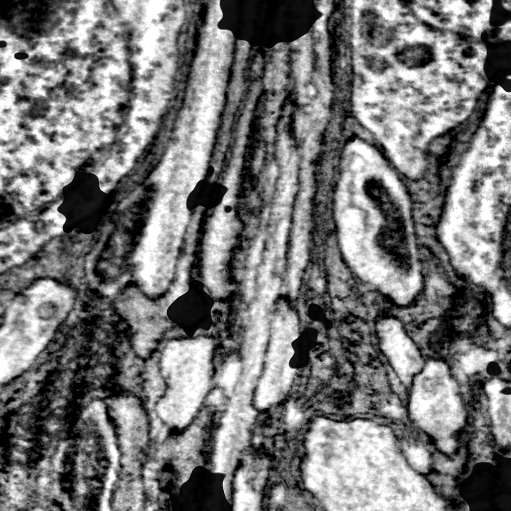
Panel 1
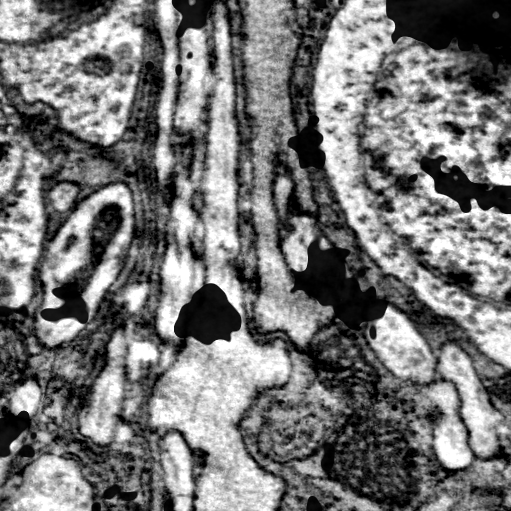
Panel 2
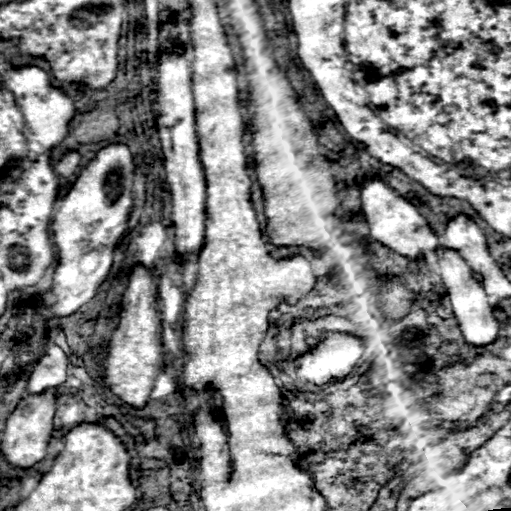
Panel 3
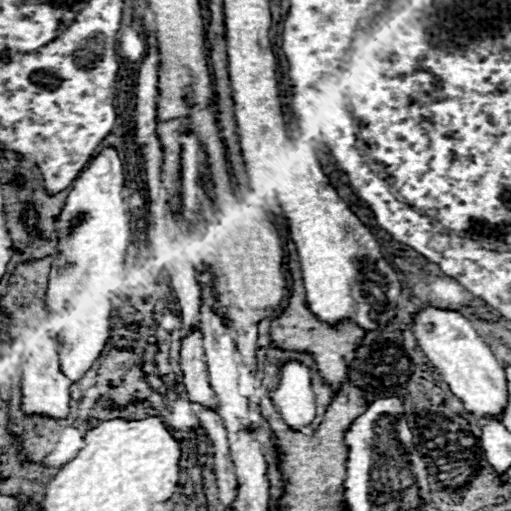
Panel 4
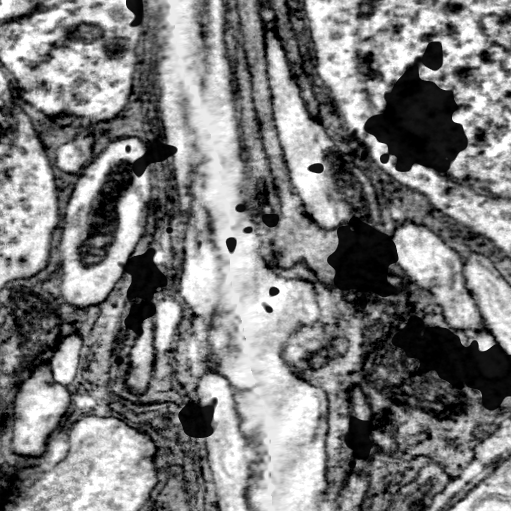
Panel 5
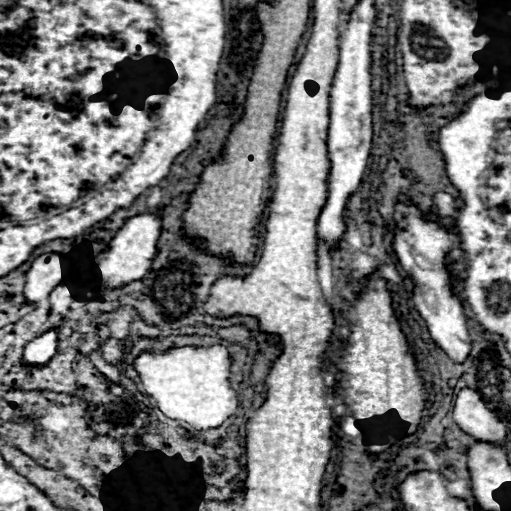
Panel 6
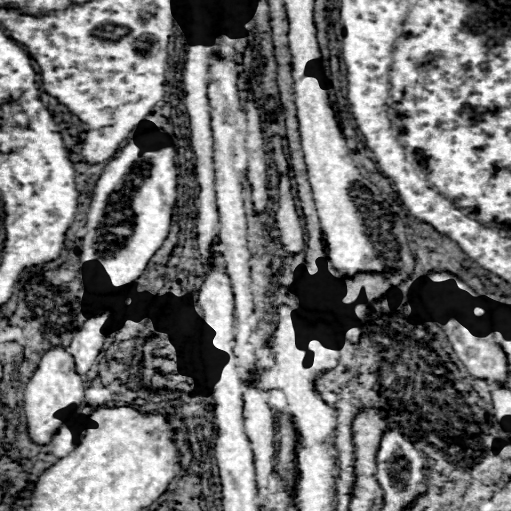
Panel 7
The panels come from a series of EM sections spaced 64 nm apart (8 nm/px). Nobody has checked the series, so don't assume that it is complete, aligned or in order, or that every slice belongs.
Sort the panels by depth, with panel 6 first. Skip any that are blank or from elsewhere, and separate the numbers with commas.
6, 3, 2, 5, 7, 1, 4

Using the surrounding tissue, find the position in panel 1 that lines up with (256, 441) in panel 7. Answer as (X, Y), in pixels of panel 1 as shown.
(235, 449)

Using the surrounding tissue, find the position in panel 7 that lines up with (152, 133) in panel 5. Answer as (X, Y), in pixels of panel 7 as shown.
(177, 133)

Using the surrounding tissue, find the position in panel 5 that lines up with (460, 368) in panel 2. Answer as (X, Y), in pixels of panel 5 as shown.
(482, 266)

